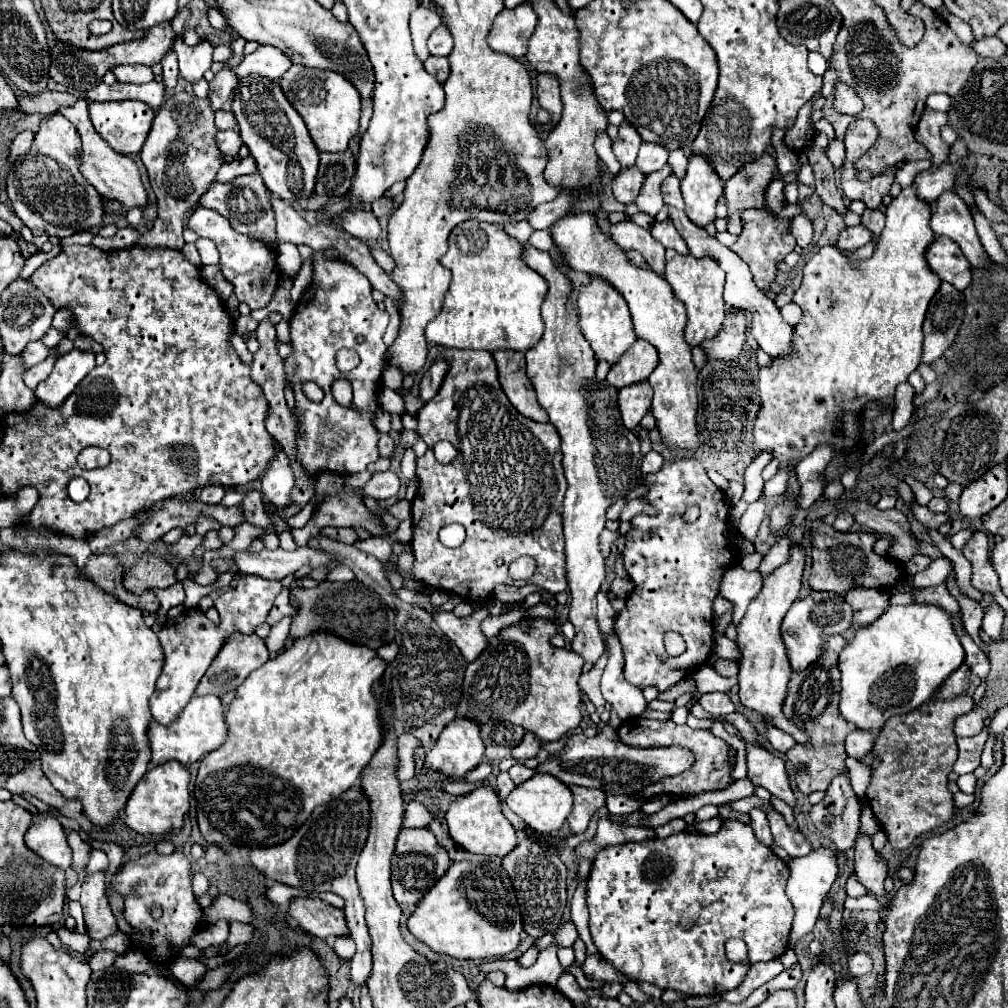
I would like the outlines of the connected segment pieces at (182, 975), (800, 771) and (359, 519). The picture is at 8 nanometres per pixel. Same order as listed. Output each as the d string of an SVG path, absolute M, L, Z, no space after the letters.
M176 958L170 964L170 972L186 986L194 986L204 974L206 974L206 966L194 958Z
M830 636L824 654L810 664L804 672L794 672L788 684L786 700L782 704L784 716L794 722L802 732L806 732L808 742L796 744L786 752L786 758L792 762L796 772L796 786L802 794L812 794L816 790L826 790L838 772L846 772L846 750L844 740L854 730L852 724L844 722L838 714L838 688L840 688L840 672L838 672L838 656L846 640L842 636Z
M342 494L324 500L309 522L302 529L291 529L297 546L305 546L308 541L320 534L324 526L350 526L364 528L372 536L384 536L384 524L378 520L358 496Z

